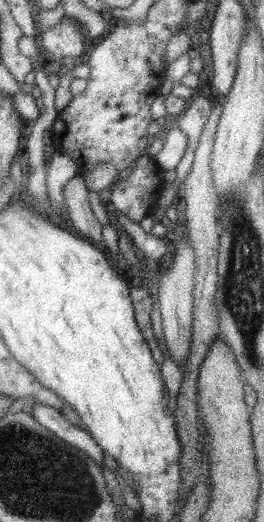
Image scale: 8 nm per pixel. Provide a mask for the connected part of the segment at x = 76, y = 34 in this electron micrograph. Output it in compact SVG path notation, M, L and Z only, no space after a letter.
M64 16L54 27L41 32L43 54L57 64L65 57L81 59L88 44L84 25L70 16Z

